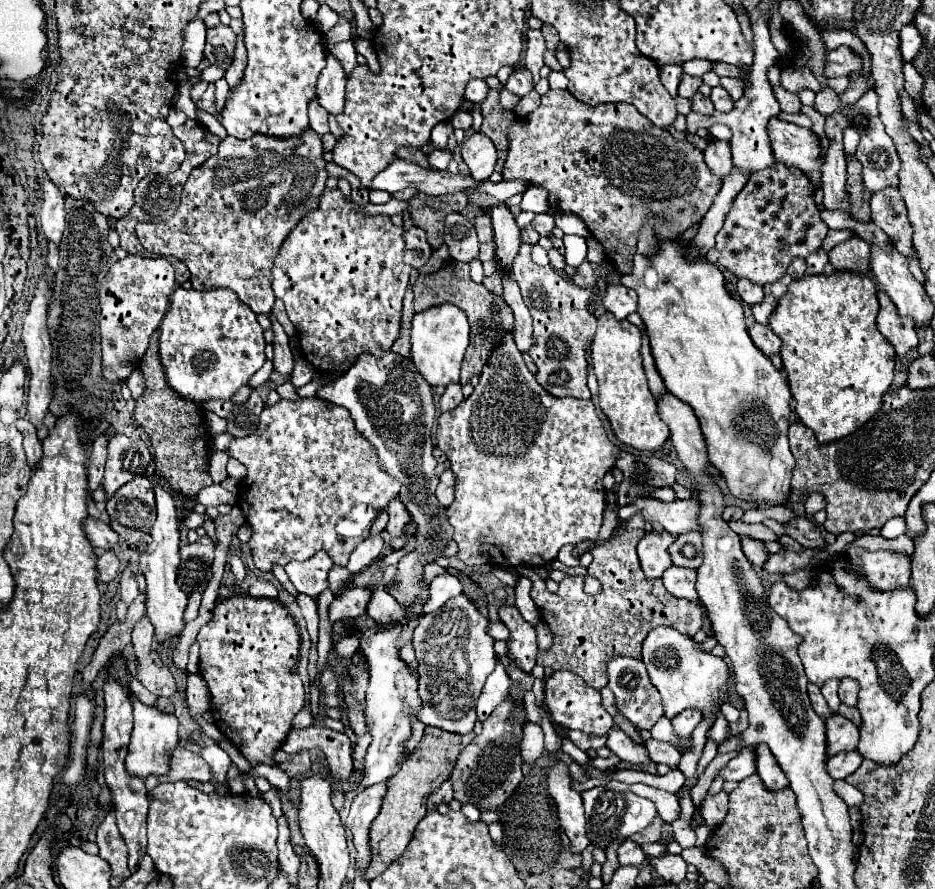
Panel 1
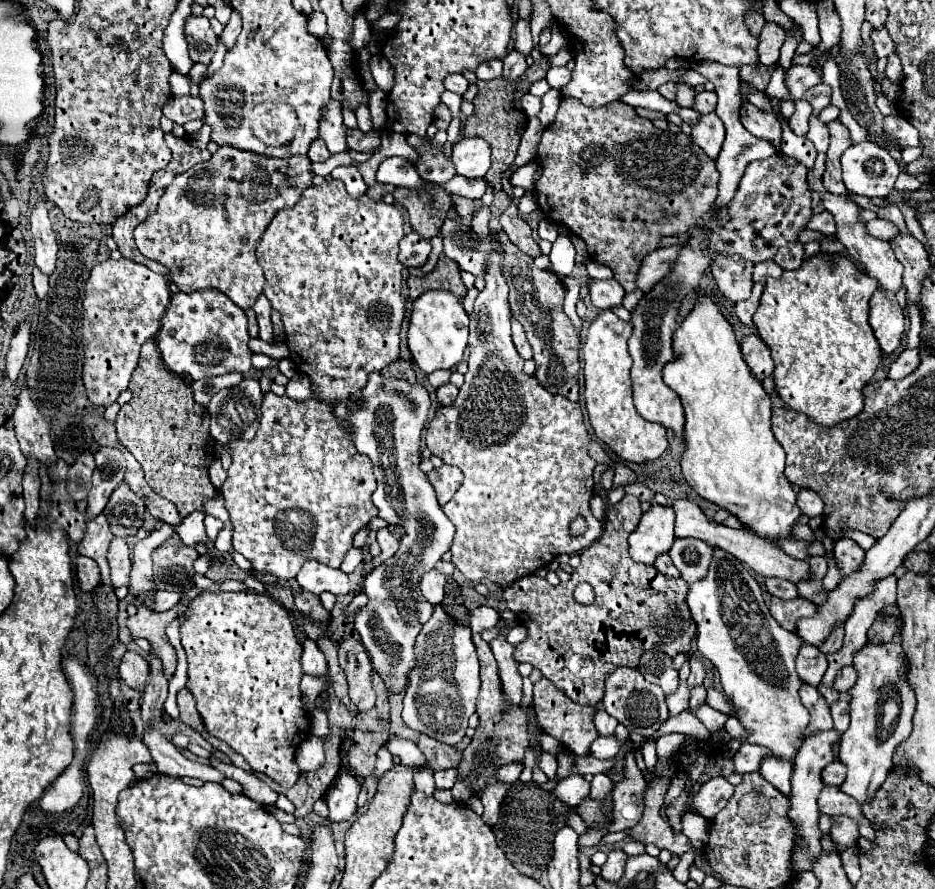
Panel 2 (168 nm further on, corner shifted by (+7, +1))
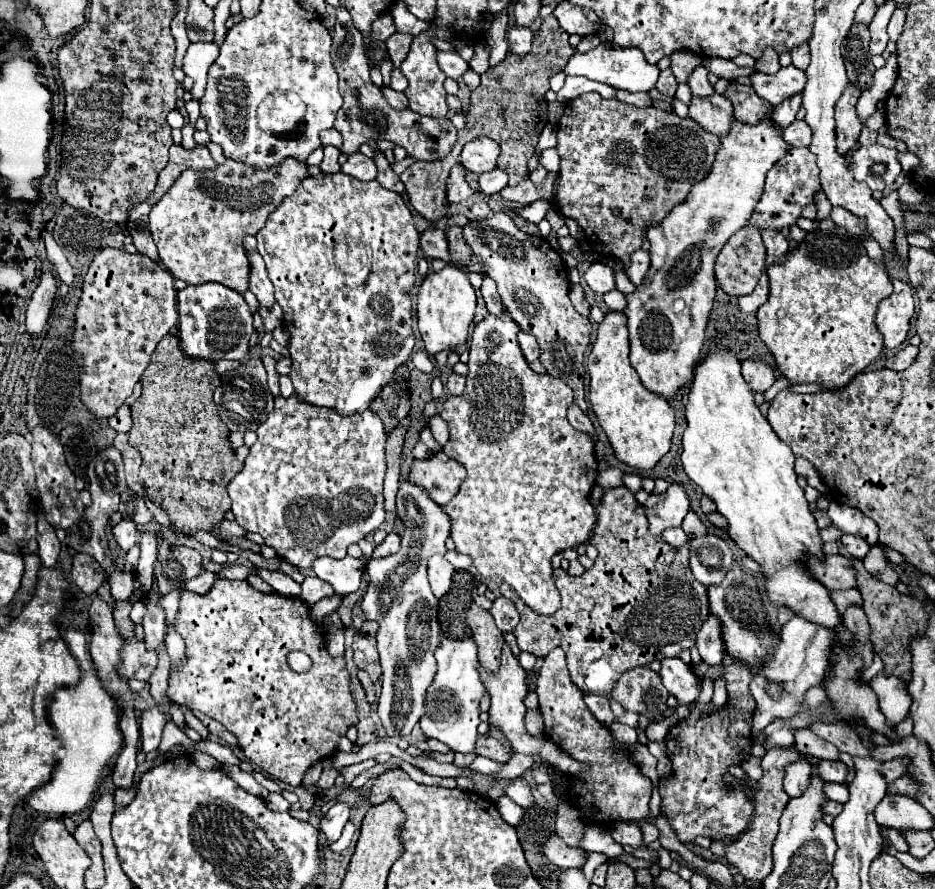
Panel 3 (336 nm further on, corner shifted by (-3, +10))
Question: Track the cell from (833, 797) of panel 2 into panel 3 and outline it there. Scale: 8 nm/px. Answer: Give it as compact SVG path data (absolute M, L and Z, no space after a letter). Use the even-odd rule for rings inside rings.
M827 782L827 784L823 784L823 794L825 794L825 798L829 798L833 802L841 802L841 804L845 804L847 798L849 798L849 792L847 792L845 784Z

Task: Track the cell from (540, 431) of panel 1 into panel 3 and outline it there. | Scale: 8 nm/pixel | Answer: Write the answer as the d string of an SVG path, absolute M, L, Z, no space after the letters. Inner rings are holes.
M507 312L499 318L487 314L483 322L475 324L465 392L459 398L447 398L439 414L451 432L443 452L467 470L459 492L443 506L443 512L451 518L455 548L473 558L473 566L481 576L499 576L515 588L527 606L538 614L550 616L561 605L551 558L557 552L585 544L597 522L589 502L589 492L597 478L597 460L589 436L567 422L567 406L573 402L571 388L561 378L535 374L529 368L517 344L517 332L519 328Z

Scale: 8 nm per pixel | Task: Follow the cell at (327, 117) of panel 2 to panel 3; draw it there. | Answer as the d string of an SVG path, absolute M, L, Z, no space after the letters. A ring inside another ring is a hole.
M331 128L331 130L325 130L321 134L321 142L323 142L323 146L335 146L335 148L339 148L343 138L341 138L341 134L335 128Z

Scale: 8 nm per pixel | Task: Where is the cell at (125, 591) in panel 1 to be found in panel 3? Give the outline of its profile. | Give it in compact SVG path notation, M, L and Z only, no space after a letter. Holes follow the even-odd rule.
M123 518L119 524L113 526L113 536L115 536L117 544L127 552L131 546L137 544L137 526L135 526L135 522Z

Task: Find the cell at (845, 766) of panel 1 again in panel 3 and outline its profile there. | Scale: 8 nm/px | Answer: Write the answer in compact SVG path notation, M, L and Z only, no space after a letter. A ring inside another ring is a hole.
M819 760L817 764L817 774L821 780L825 782L845 782L847 776L847 766L843 762L827 762L827 760Z

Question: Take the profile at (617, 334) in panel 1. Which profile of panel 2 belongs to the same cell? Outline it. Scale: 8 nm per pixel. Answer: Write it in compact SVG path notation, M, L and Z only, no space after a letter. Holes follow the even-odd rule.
M601 311L589 325L583 343L583 375L585 375L585 401L591 427L595 435L607 443L621 459L633 463L645 463L657 459L667 449L665 427L645 421L635 405L631 391L631 355L627 341L633 333L633 325L621 321L613 311Z

